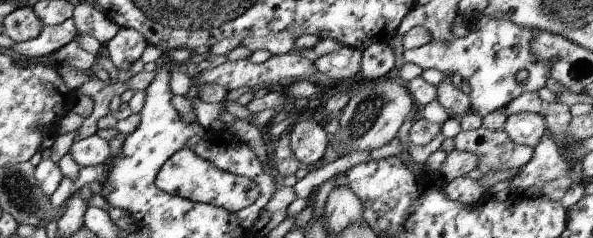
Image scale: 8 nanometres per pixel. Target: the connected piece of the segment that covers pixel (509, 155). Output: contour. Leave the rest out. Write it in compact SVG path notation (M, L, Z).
M483 126L460 131L453 139L456 150L476 153L480 159L478 167L484 175L522 168L530 162L535 151L512 142L503 129L488 131Z

